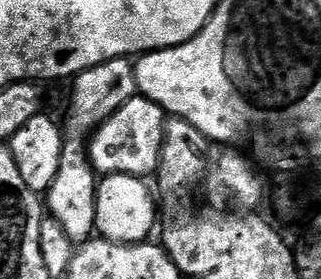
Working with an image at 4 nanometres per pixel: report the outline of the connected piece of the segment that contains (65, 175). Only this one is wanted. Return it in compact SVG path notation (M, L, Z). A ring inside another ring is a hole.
M125 57L100 63L86 69L73 78L74 90L70 93L70 110L64 122L64 140L62 158L55 181L52 182L44 201L48 206L49 216L60 223L67 236L75 243L85 243L95 236L96 219L96 174L88 156L87 141L93 130L116 112L125 101L138 93L138 84L134 74L134 65ZM50 204L50 205L49 205Z

